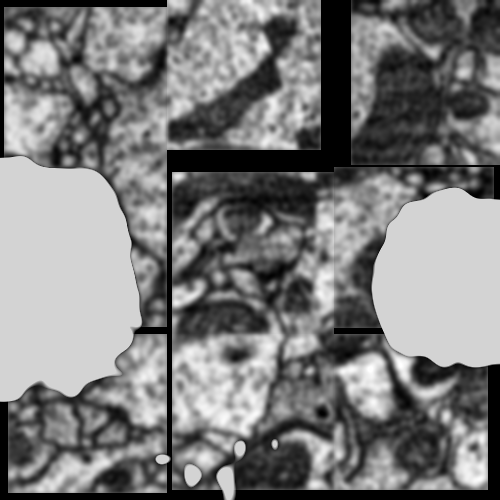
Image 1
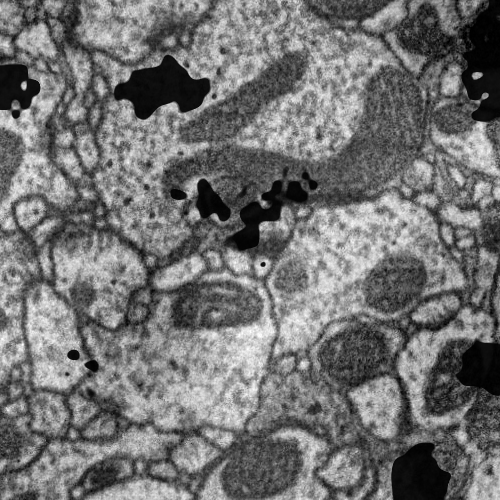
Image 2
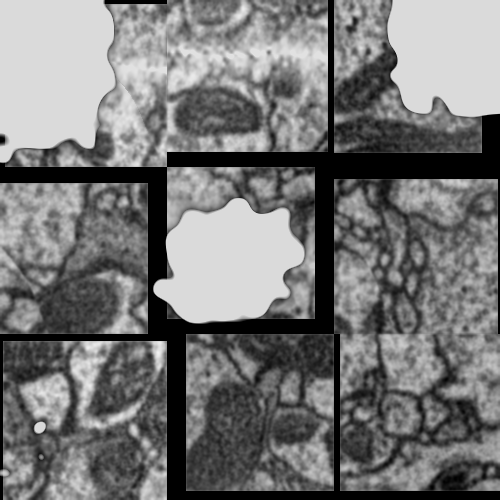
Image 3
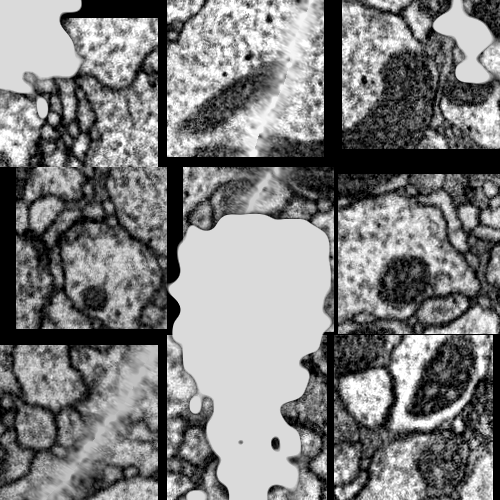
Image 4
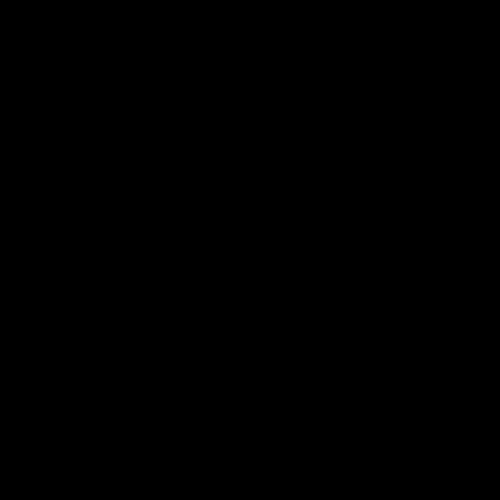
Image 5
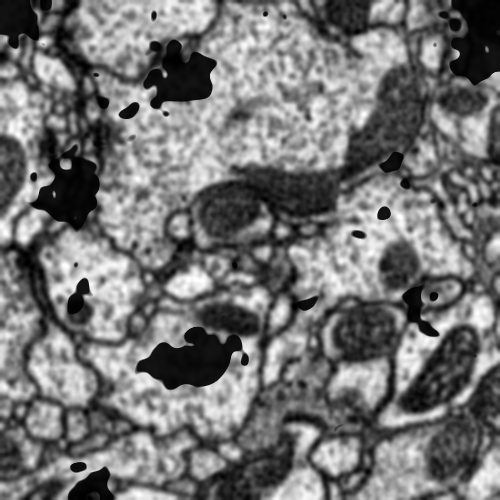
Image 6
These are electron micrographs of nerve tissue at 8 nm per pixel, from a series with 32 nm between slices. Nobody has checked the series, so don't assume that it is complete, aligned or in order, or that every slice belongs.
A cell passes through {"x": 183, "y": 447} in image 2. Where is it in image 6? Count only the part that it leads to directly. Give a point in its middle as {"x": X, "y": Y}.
{"x": 203, "y": 464}

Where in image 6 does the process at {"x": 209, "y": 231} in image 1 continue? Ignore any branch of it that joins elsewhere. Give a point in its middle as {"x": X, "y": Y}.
{"x": 178, "y": 227}

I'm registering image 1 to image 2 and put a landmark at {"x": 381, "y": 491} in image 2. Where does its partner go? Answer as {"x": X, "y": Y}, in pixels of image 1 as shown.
{"x": 365, "y": 466}

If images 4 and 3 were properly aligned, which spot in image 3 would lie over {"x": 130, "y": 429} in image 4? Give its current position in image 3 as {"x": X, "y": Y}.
{"x": 490, "y": 430}

